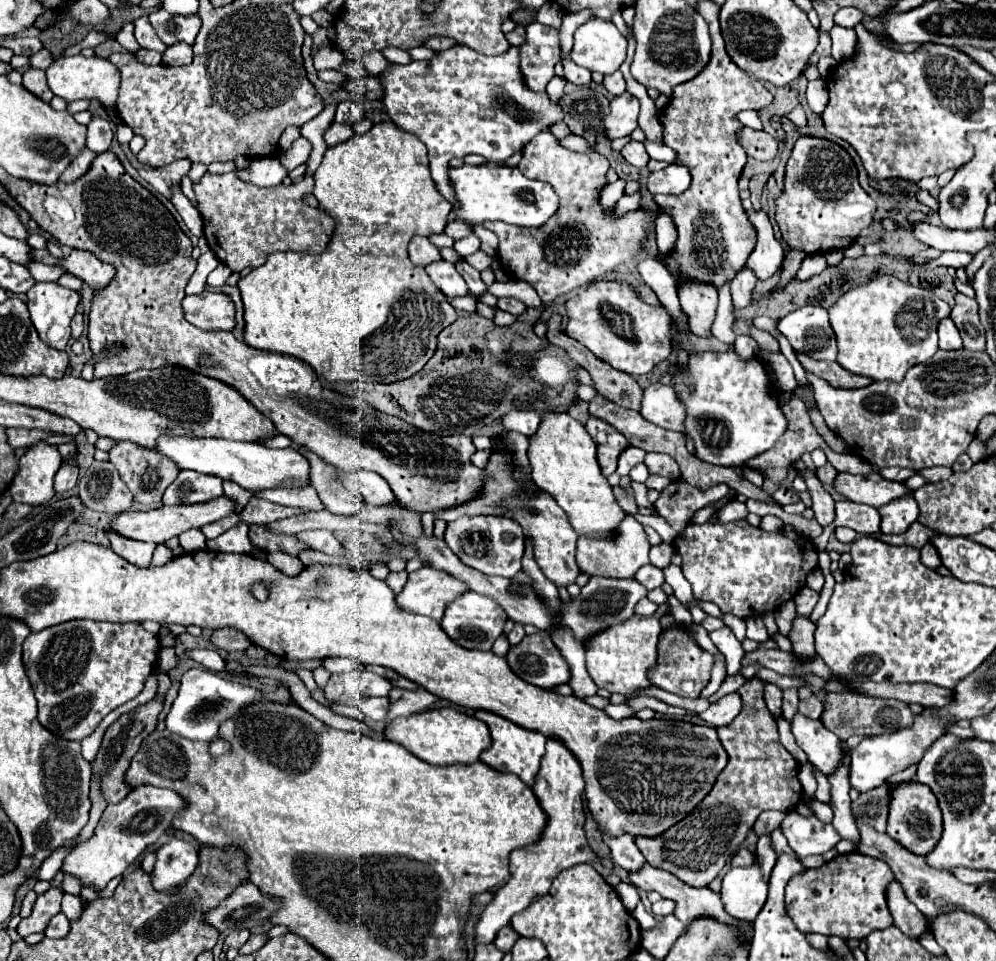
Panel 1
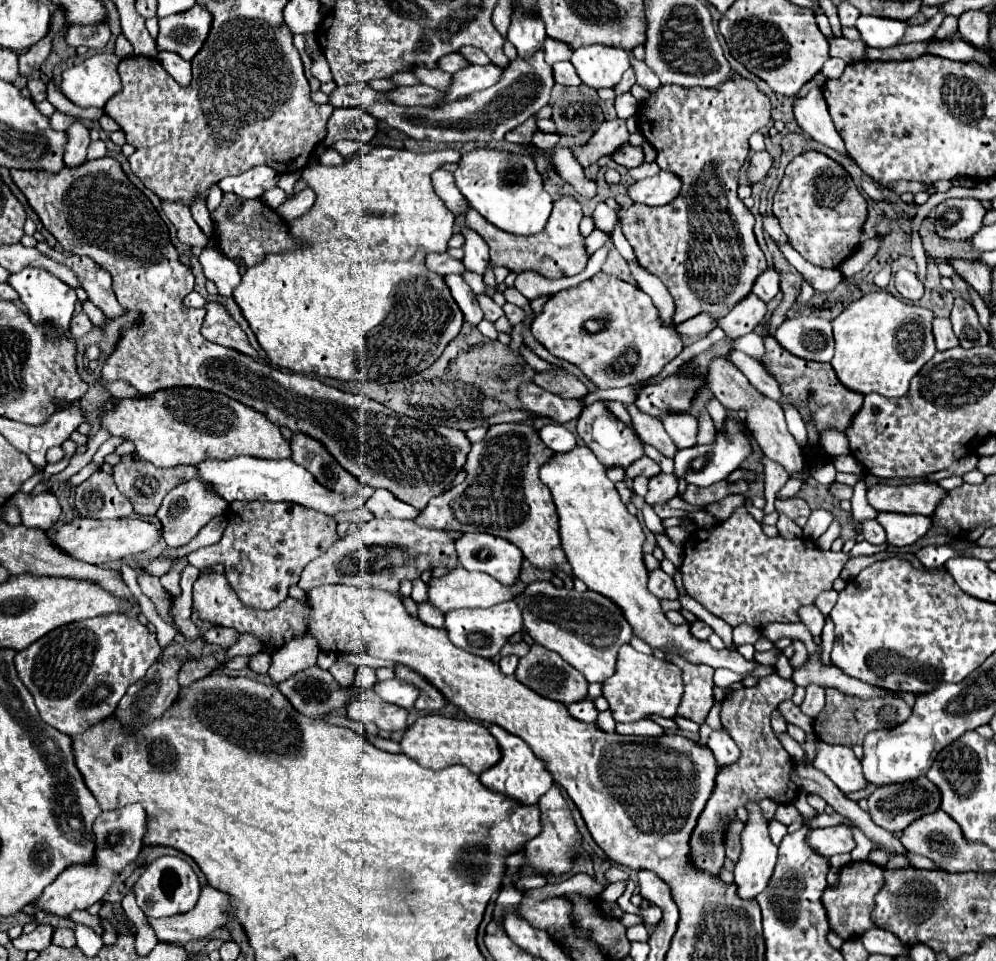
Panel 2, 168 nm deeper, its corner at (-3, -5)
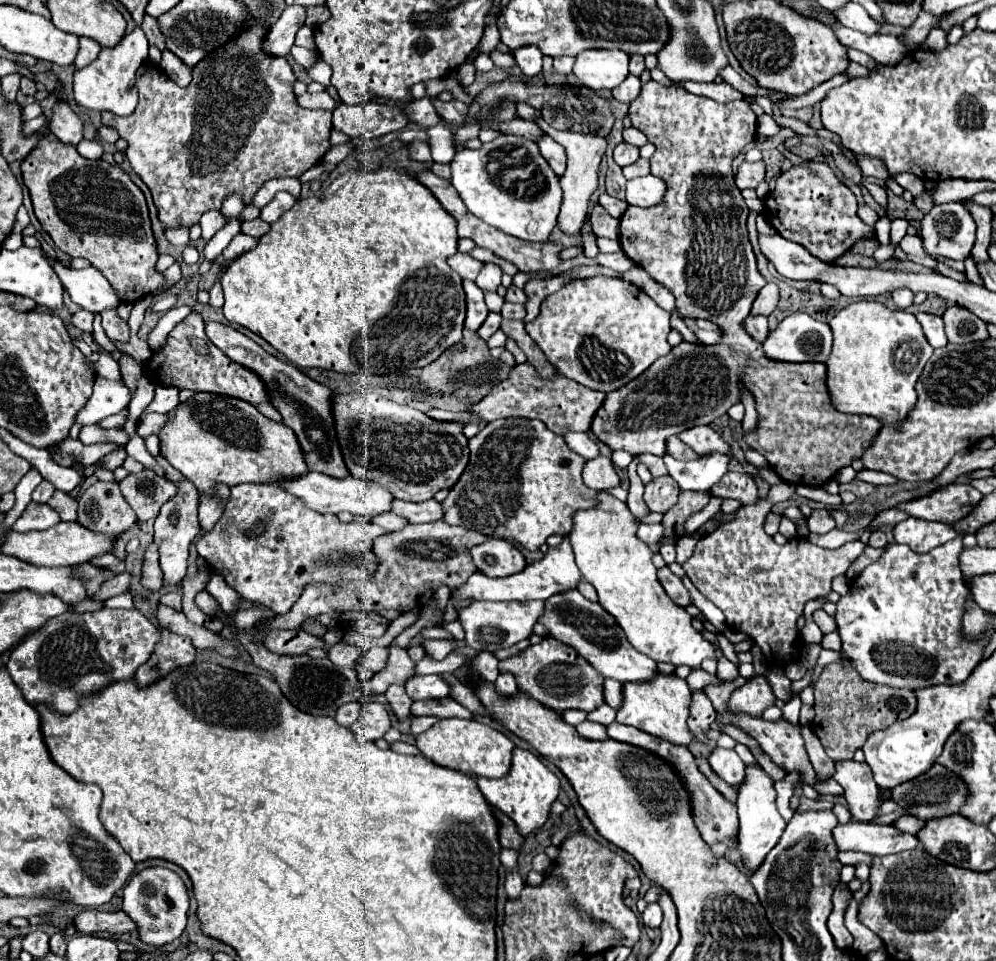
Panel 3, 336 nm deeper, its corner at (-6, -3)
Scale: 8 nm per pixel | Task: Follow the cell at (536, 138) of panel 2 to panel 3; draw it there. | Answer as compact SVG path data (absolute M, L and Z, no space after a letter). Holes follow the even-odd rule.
M513 119L513 121L509 121L509 123L499 125L499 129L501 129L503 133L507 133L507 135L525 137L525 139L529 139L529 141L537 141L539 137L545 135L543 129L541 129L537 123L525 121L525 119Z

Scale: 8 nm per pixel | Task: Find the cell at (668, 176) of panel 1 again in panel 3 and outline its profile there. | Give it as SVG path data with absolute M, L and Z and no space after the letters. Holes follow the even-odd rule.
M655 175L637 177L627 181L625 199L629 205L653 207L663 199L665 189L667 185Z

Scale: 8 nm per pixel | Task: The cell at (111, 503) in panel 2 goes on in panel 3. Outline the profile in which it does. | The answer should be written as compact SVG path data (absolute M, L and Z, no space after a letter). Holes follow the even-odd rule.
M97 481L79 497L79 519L83 527L107 535L125 533L135 521L135 513L123 499L117 481Z

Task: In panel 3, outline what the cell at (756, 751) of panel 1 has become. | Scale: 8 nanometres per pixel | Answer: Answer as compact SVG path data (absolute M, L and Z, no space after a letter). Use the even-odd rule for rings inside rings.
M763 675L753 677L729 697L729 711L733 715L745 713L751 717L761 717L761 713L771 705L775 705L775 693Z

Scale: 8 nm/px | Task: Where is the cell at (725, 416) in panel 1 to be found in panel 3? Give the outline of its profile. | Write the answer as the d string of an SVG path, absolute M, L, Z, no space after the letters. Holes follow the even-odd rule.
M723 453L699 455L693 461L677 461L665 455L669 475L683 491L709 491L729 469L729 457Z

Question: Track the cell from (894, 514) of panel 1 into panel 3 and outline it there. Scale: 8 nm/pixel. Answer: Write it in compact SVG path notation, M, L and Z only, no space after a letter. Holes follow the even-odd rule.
M905 519L897 523L893 535L896 543L906 544L917 553L927 553L957 537L951 525L941 525L937 521L929 523L923 519Z

